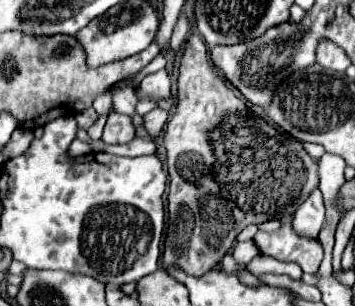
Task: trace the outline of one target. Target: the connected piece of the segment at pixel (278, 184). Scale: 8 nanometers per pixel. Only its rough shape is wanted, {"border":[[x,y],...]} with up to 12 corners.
{"border":[[188,35],[162,267],[212,271],[320,183]]}

